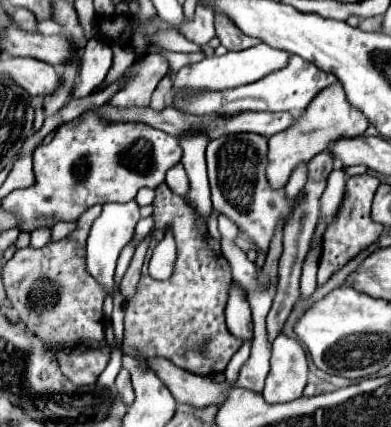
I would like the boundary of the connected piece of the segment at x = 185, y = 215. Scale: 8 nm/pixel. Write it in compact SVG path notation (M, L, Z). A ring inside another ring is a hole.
M161 184L155 194L155 236L147 250L135 296L125 306L124 352L132 357L139 354L146 361L157 356L167 358L193 374L209 376L223 372L231 356L241 346L241 342L227 330L225 323L228 292L233 281L229 262L221 252L219 240L213 240L207 234L203 220L185 204L183 198L173 194L167 184ZM167 224L173 226L177 260L169 280L155 280L149 276L147 266L151 260L151 248L155 248L163 238Z

